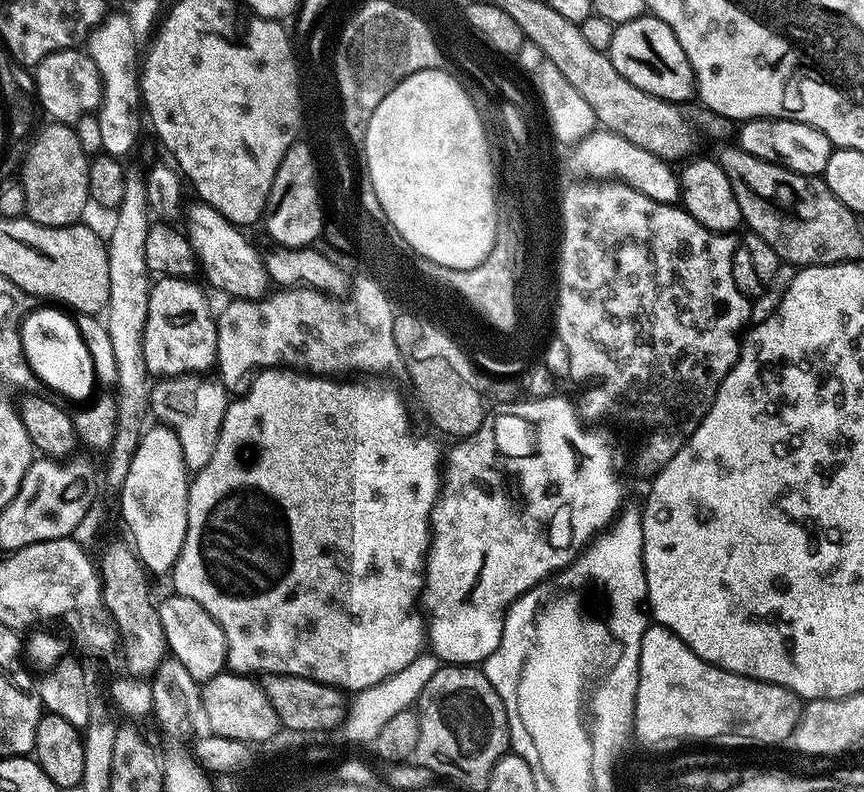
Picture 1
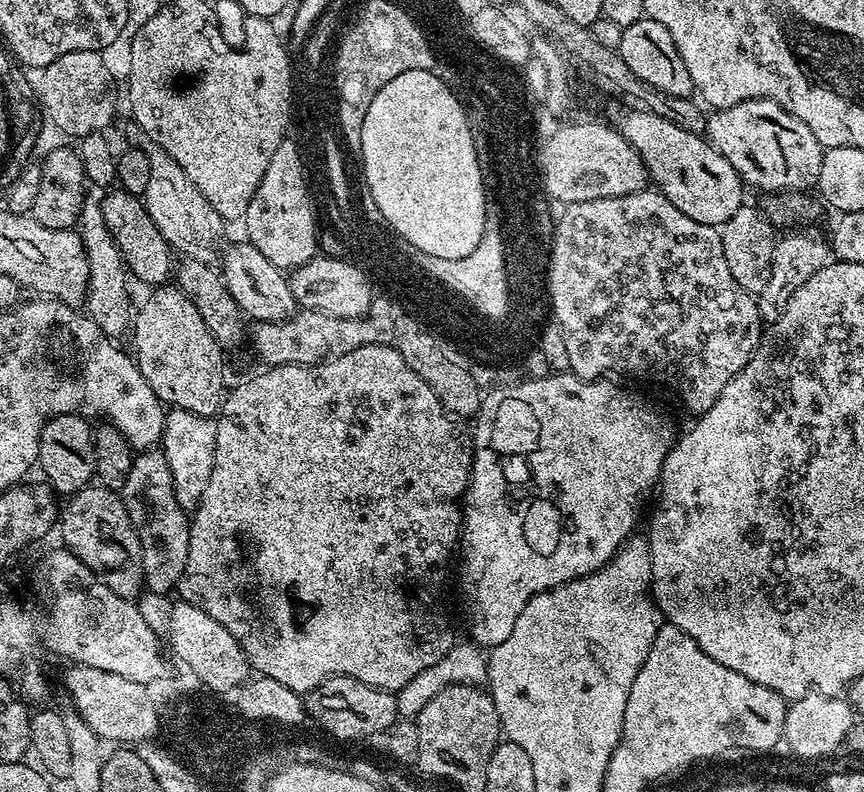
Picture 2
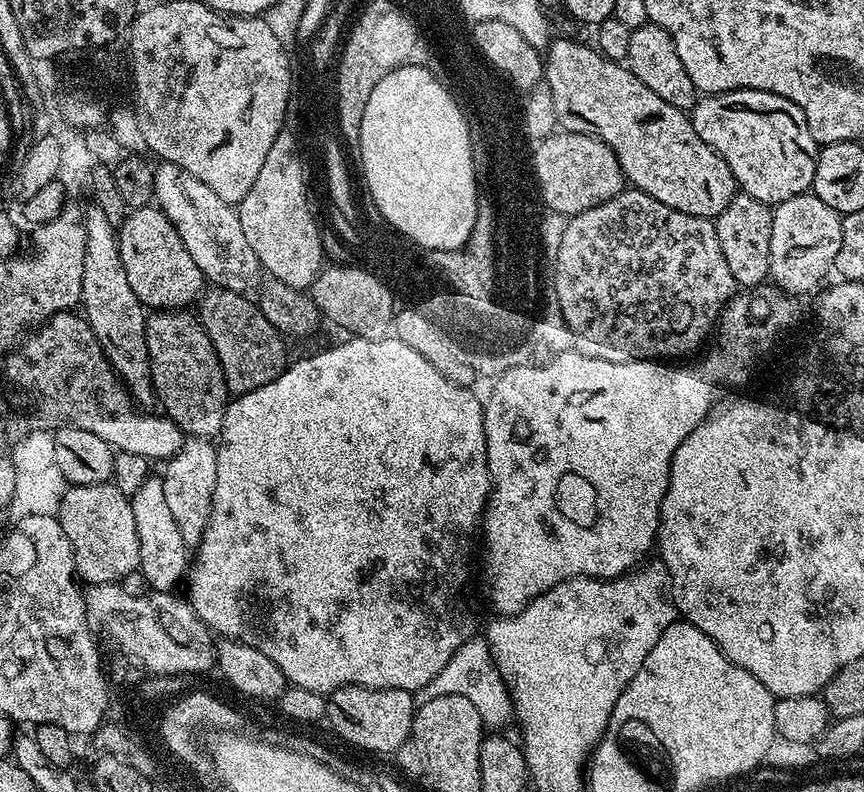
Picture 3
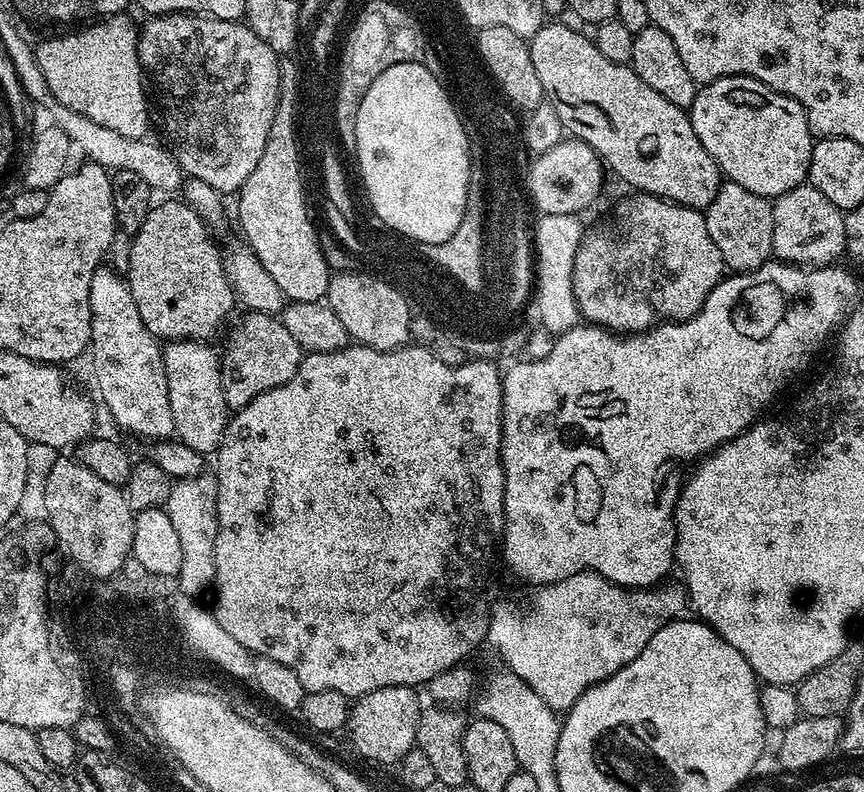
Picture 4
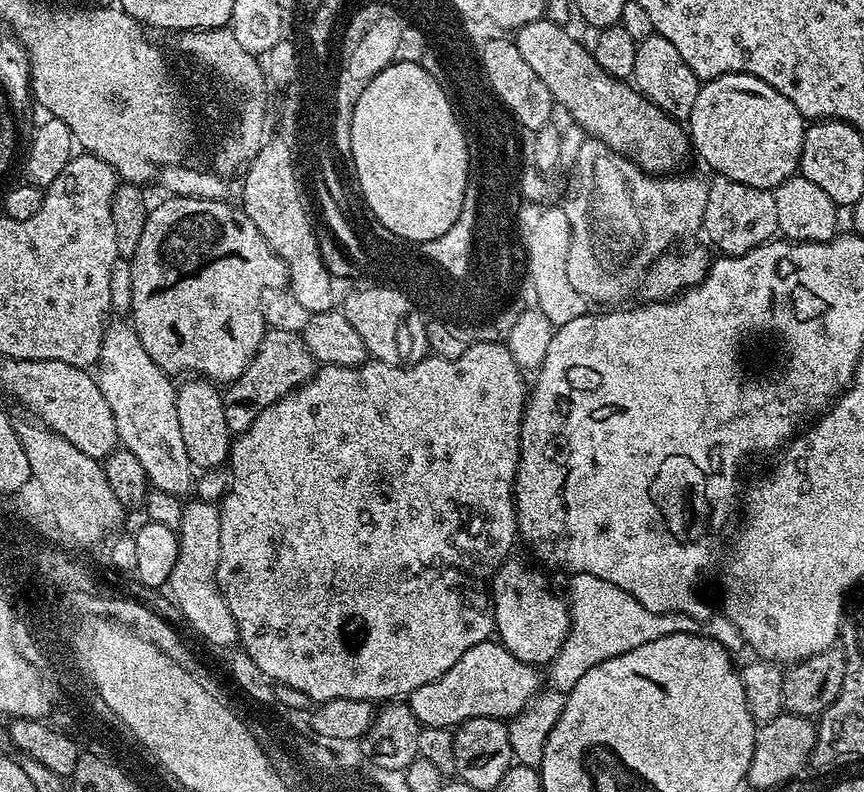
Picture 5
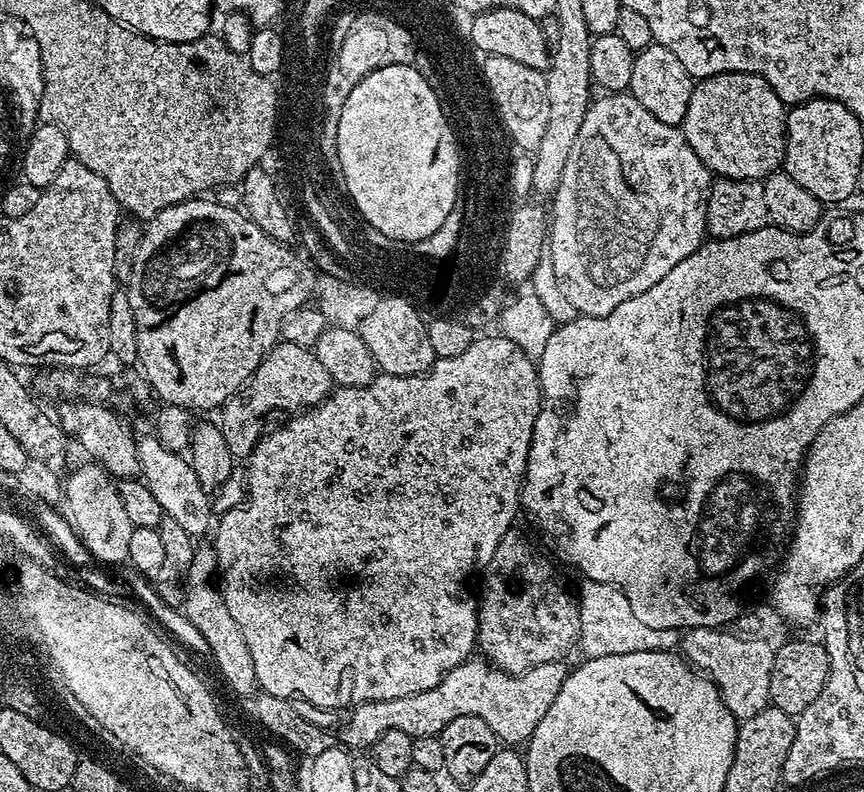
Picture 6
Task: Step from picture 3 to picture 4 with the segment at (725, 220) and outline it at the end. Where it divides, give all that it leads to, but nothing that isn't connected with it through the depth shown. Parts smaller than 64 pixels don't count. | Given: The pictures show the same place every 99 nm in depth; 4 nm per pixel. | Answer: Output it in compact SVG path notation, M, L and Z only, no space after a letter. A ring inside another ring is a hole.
M725 179L720 185L718 194L714 194L714 202L703 209L706 231L714 238L714 246L722 253L725 269L733 273L753 272L773 259L774 246L774 214L773 201L767 196L754 194L754 190L746 190L746 186L738 186L738 182Z

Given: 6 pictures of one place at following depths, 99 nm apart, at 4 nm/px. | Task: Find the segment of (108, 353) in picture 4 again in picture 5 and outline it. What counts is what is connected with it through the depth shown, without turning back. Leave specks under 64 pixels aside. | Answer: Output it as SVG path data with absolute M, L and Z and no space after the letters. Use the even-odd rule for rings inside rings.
M114 320L105 327L94 375L102 398L106 398L110 406L110 414L114 414L119 443L142 462L142 470L146 470L153 489L179 498L187 497L187 492L191 493L194 488L194 466L188 457L186 442L182 442L182 426L178 423L177 385L173 377L146 354L146 346L142 346L142 338L138 338L131 323Z

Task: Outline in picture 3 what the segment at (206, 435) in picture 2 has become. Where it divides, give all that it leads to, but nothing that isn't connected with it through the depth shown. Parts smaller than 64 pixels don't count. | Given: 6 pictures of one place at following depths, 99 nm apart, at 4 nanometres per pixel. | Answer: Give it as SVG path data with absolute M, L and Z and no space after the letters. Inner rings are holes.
M208 438L185 439L184 443L167 457L164 466L160 481L162 494L166 494L166 506L182 534L182 542L189 550L195 550L206 530L206 522L210 522L214 482L218 482L216 444Z

